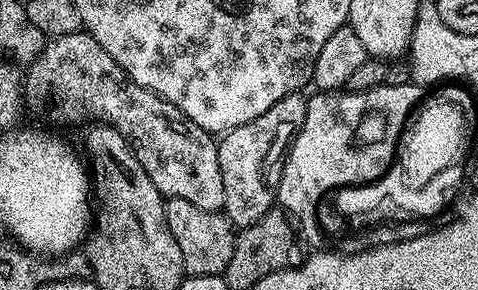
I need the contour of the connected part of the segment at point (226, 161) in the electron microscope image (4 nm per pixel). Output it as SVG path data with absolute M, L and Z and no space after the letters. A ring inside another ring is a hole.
M303 93L281 97L281 101L277 101L277 105L269 105L261 117L253 117L253 121L245 125L237 125L237 129L226 132L218 140L221 185L225 185L222 214L236 228L242 229L261 221L261 217L268 215L276 206L283 161L287 157L287 148L305 121L307 100L308 96Z

